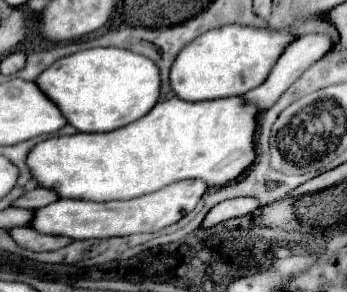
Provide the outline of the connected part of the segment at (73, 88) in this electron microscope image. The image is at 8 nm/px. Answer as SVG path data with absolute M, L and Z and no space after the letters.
M98 47L66 55L52 63L38 79L38 87L60 107L72 127L82 133L106 133L144 117L160 99L160 69L138 53Z

